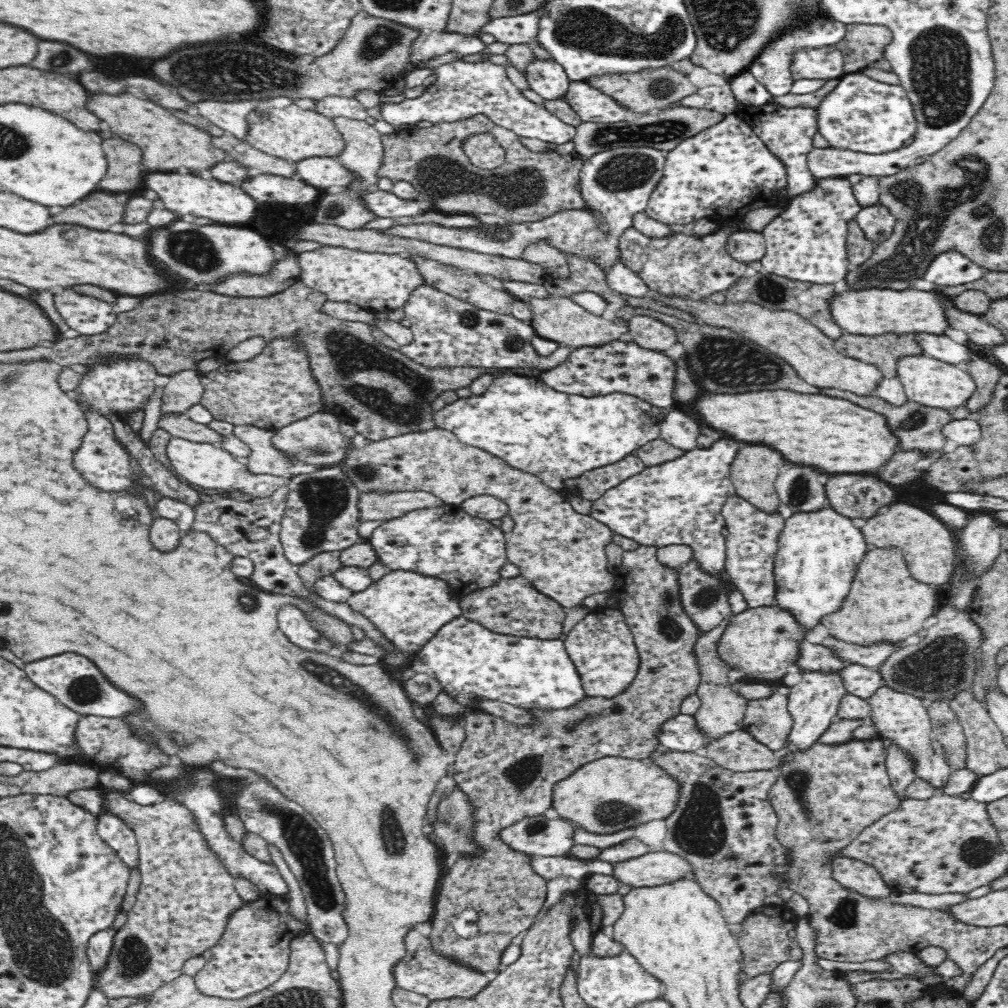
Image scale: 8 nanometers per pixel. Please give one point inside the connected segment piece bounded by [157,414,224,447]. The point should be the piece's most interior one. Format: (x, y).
(179, 425)

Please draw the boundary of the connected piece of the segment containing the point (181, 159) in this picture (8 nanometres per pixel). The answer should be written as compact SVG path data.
M124 92L118 96L90 94L86 108L98 120L106 122L108 128L112 132L116 132L120 138L138 144L142 148L142 154L144 154L142 164L150 170L156 170L156 172L182 170L182 173L190 172L198 175L201 170L206 170L218 162L233 161L225 150L213 146L212 137L214 135L182 121L174 116L170 110L166 110L150 100L136 98L130 92Z

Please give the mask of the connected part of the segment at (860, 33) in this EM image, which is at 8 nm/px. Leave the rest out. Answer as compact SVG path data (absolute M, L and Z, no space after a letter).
M851 24L848 26L845 37L835 44L843 58L843 69L845 74L861 71L868 67L871 62L884 58L884 48L892 42L891 30L884 25Z

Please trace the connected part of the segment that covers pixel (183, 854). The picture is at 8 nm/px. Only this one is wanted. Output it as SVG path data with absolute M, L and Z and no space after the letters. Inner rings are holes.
M101 785L97 786L98 789L103 793L103 808L105 812L109 812L118 818L121 818L133 831L135 837L137 838L137 843L139 846L139 873L141 876L140 890L137 894L136 902L134 906L127 913L127 920L122 928L119 928L116 931L114 936L112 950L110 950L110 956L108 957L108 964L102 972L99 973L99 976L93 978L95 984L93 987L98 987L100 991L104 992L104 995L108 998L120 998L122 996L149 996L154 991L157 991L161 986L164 986L167 982L173 981L178 976L182 975L182 966L186 960L189 958L194 958L194 956L200 956L205 950L208 950L210 947L213 947L219 940L224 930L226 930L226 924L228 924L228 918L234 910L242 908L244 906L245 900L240 898L238 892L236 892L234 887L234 877L228 873L226 865L220 861L218 853L210 851L208 843L206 843L206 837L202 835L202 831L198 829L198 823L194 821L194 815L192 811L188 810L186 806L182 803L174 801L174 799L164 798L162 802L142 805L138 804L134 798L130 798L128 793L113 790L110 788L104 788Z

